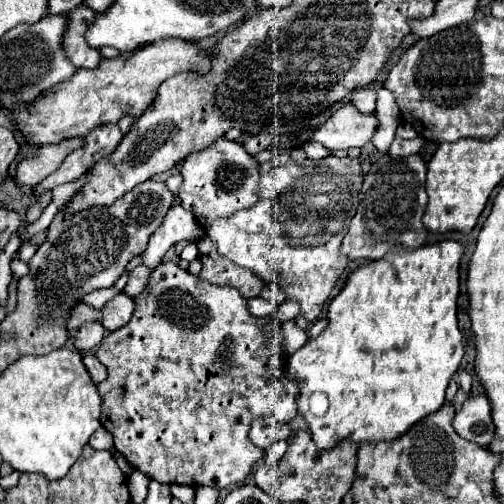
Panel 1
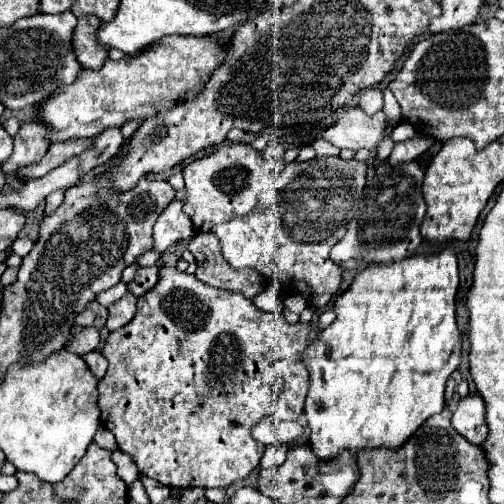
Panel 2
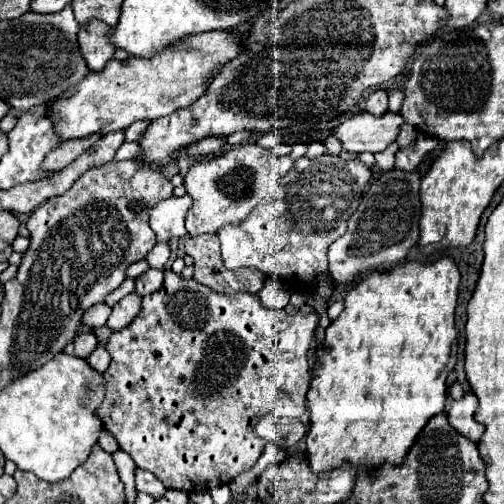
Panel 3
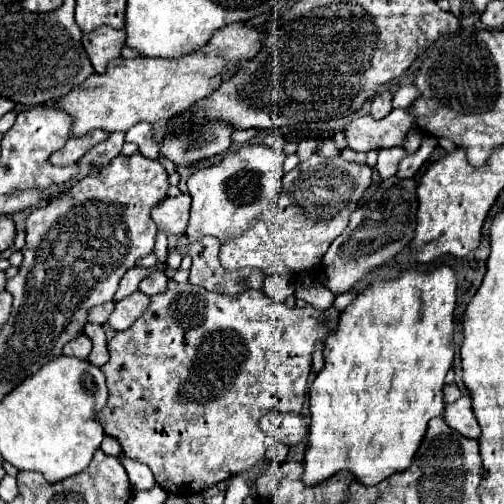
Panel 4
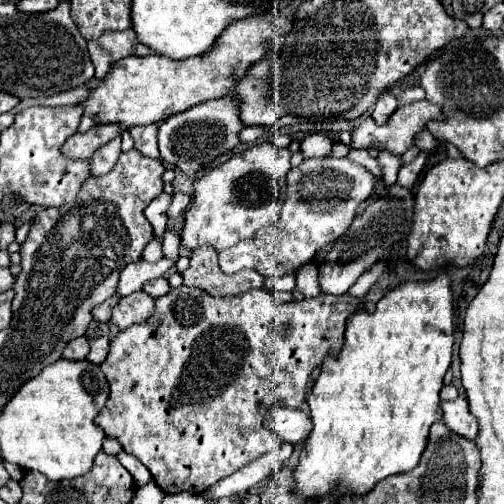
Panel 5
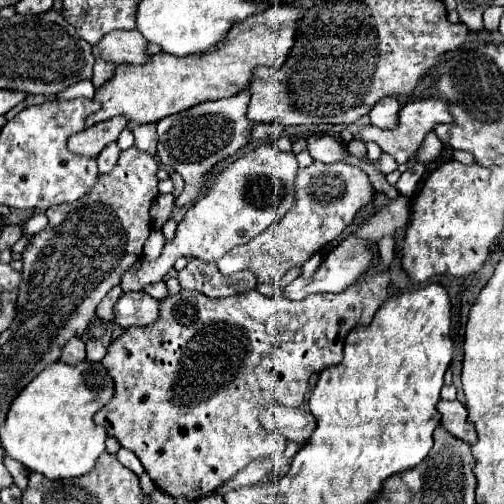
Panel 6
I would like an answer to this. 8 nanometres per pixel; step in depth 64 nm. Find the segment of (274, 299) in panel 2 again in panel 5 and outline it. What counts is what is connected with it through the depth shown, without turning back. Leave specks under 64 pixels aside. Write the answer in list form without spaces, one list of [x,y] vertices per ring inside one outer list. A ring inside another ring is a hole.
[[[282,276],[279,278],[266,278],[264,287],[270,292],[292,292],[296,286],[296,276]]]

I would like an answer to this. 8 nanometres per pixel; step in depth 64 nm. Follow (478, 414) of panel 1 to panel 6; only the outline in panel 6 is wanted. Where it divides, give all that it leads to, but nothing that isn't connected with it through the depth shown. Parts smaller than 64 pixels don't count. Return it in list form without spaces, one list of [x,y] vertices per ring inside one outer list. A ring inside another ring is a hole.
[[[440,400],[438,402],[438,412],[442,416],[442,426],[456,438],[468,442],[468,444],[476,444],[476,428],[474,424],[468,420],[466,414],[466,406],[460,400]]]

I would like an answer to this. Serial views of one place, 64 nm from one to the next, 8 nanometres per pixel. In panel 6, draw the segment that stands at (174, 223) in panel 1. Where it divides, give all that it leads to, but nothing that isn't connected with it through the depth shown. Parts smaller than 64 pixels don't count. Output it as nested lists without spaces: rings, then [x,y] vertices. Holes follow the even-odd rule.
[[[244,90],[230,98],[196,104],[184,112],[166,116],[158,122],[158,156],[164,166],[176,170],[186,180],[186,188],[176,198],[178,208],[198,198],[198,192],[204,186],[204,176],[212,170],[214,164],[236,154],[248,142],[250,128],[254,126],[246,118],[248,102],[250,94]]]

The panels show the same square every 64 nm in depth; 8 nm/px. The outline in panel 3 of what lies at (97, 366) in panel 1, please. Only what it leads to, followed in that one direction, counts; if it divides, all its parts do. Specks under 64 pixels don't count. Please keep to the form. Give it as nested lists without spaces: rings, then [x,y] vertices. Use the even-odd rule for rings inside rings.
[[[98,344],[98,348],[86,358],[86,362],[88,362],[96,372],[102,374],[102,372],[108,368],[108,364],[110,364],[110,356],[108,356],[108,352],[104,350],[104,346]]]

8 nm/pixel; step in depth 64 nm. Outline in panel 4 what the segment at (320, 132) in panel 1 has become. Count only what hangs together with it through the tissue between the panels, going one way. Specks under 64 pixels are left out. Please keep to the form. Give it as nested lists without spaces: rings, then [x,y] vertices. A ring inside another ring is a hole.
[[[392,110],[382,120],[374,120],[370,114],[354,118],[342,132],[346,136],[348,148],[354,152],[368,152],[402,146],[402,140],[412,126],[414,118],[406,110]]]

